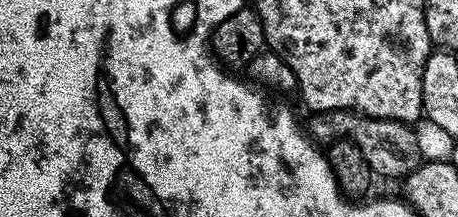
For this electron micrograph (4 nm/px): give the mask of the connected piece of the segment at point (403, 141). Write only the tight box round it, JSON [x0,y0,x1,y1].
[308,110,423,179]

